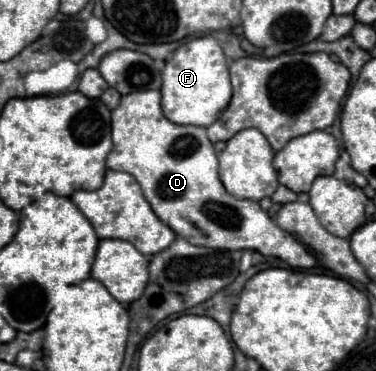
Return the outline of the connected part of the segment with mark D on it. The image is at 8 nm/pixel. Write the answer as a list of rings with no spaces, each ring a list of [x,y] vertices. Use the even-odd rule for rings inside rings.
[[[134,91],[124,95],[120,105],[111,112],[111,137],[114,149],[106,157],[108,169],[134,175],[144,191],[146,201],[152,205],[154,213],[158,213],[158,219],[188,243],[228,251],[252,249],[266,257],[278,257],[294,269],[310,269],[316,265],[316,259],[304,249],[304,245],[292,235],[284,233],[284,229],[280,229],[256,201],[234,199],[226,193],[218,177],[218,157],[206,135],[206,129],[196,125],[176,125],[168,121],[160,109],[160,91]]]

